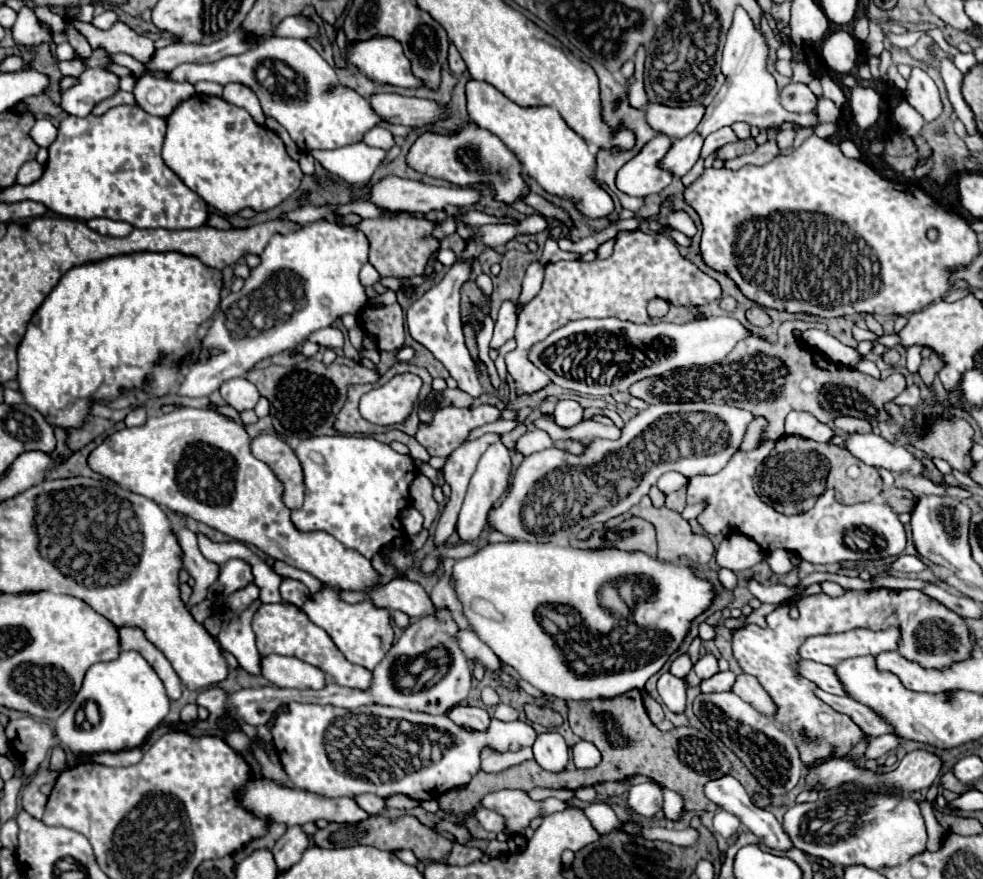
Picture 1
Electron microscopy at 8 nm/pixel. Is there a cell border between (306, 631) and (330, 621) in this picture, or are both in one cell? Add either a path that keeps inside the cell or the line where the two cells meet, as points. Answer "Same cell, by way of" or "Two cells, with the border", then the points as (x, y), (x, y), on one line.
Two cells, with the border (300, 607), (300, 610), (303, 610), (304, 614), (316, 626), (326, 631), (326, 634), (332, 638), (338, 650), (352, 664), (362, 666)

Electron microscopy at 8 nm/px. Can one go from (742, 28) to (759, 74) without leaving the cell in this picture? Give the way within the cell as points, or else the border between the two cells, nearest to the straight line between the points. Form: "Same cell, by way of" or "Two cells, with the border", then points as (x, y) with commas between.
Same cell, by way of (747, 51)

